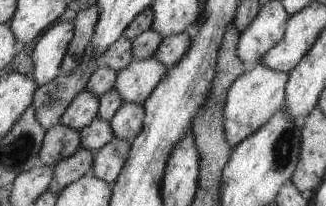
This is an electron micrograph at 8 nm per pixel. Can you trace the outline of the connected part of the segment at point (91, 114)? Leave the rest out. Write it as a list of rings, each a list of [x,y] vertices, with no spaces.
[[[85,90],[72,101],[66,114],[62,117],[61,124],[78,132],[89,127],[99,117],[99,99],[96,95]]]

